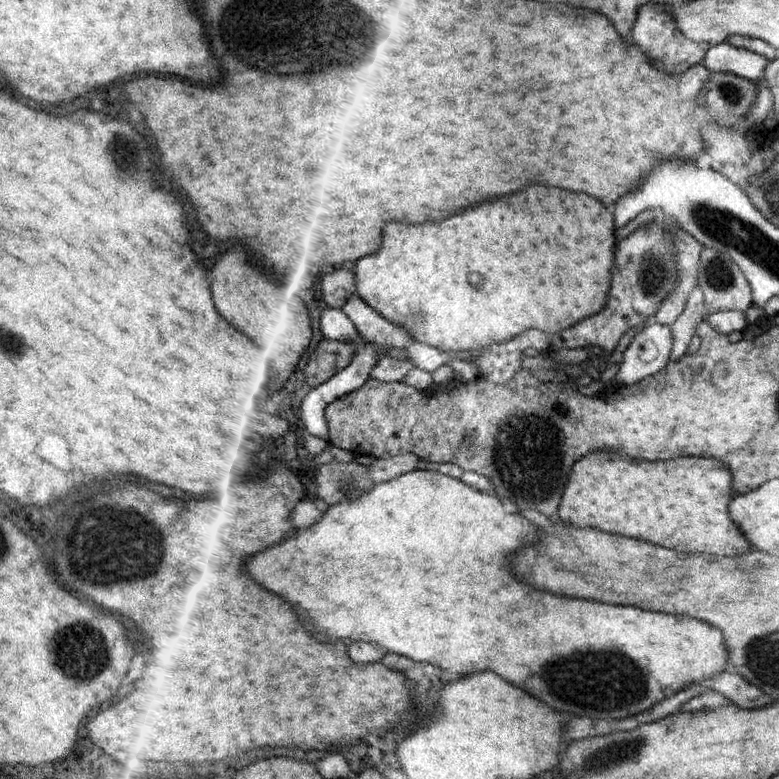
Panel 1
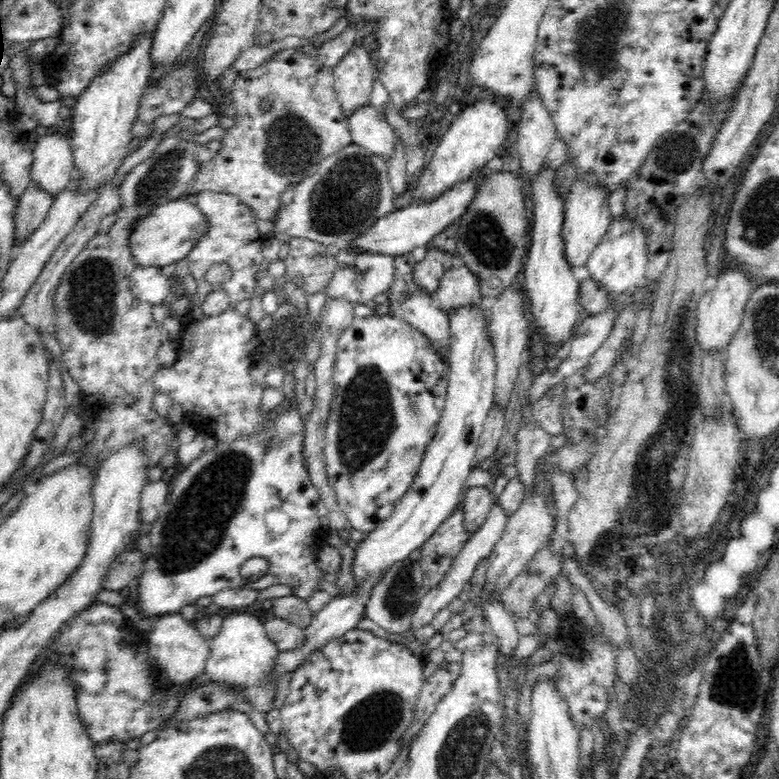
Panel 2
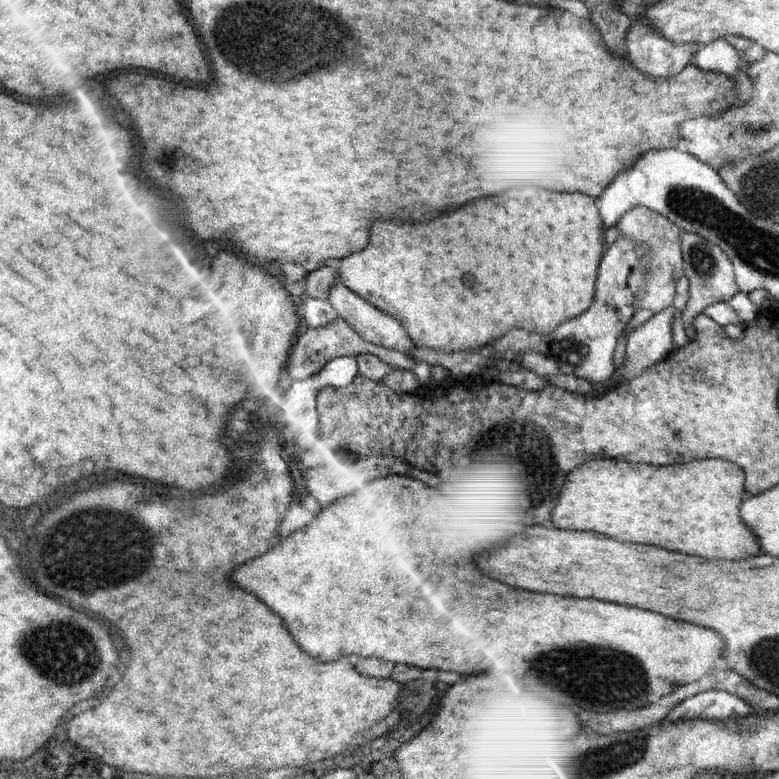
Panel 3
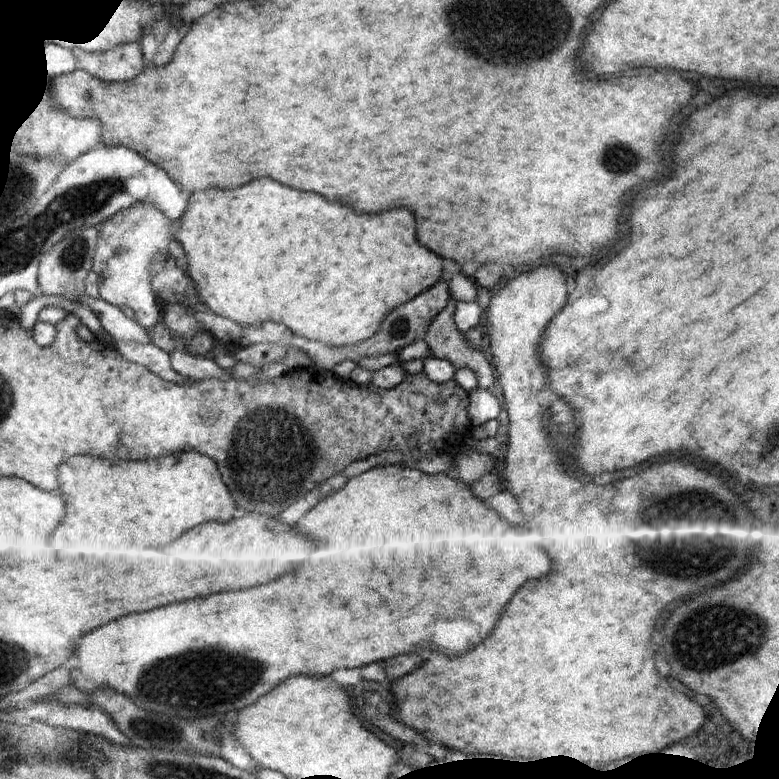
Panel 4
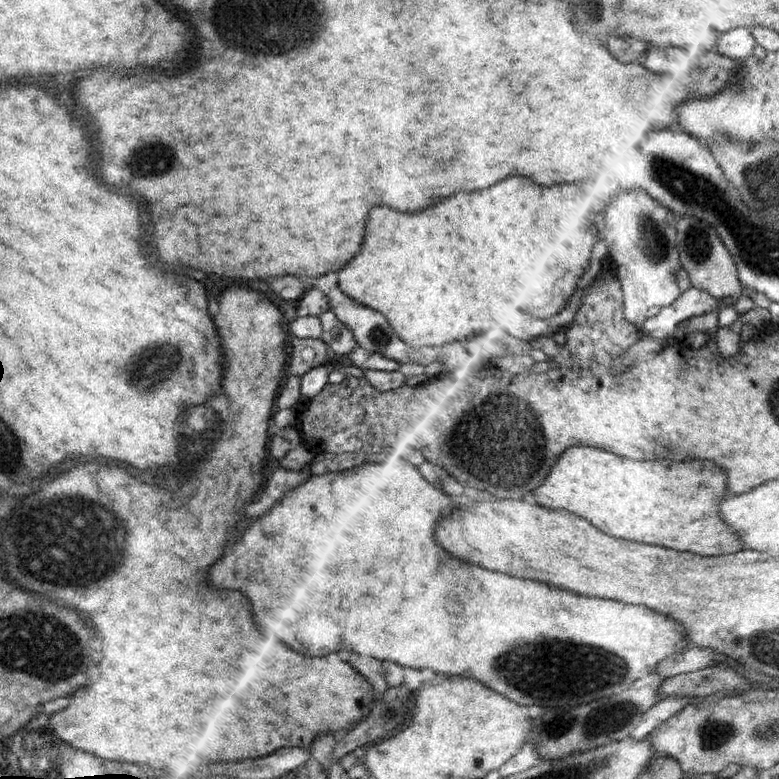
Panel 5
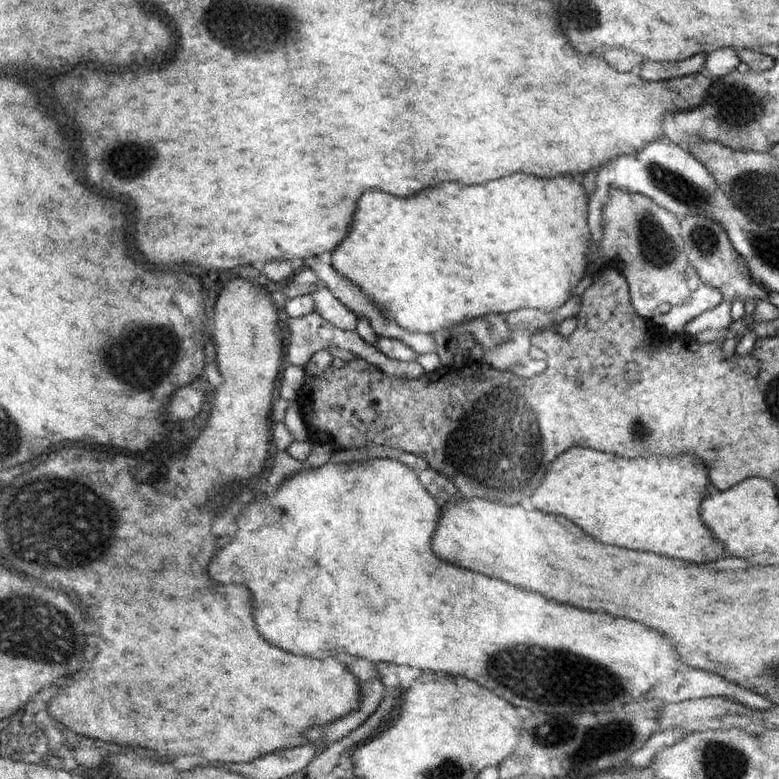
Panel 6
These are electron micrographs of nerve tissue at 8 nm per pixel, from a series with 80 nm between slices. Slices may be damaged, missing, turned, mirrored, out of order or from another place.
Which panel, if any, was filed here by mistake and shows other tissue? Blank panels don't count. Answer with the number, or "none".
2

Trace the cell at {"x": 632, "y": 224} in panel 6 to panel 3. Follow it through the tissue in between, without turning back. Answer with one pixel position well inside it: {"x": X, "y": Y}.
{"x": 667, "y": 264}

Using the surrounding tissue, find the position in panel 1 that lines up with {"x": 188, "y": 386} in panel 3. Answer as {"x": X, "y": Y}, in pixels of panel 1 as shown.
{"x": 185, "y": 391}

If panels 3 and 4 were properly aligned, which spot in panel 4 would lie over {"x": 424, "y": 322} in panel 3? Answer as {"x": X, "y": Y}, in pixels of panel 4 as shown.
{"x": 359, "y": 323}

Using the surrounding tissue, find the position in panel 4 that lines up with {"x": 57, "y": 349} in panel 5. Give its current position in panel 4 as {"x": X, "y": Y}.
{"x": 722, "y": 343}

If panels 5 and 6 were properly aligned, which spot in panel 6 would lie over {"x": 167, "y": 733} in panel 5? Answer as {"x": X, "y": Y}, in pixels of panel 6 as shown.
{"x": 173, "y": 721}

